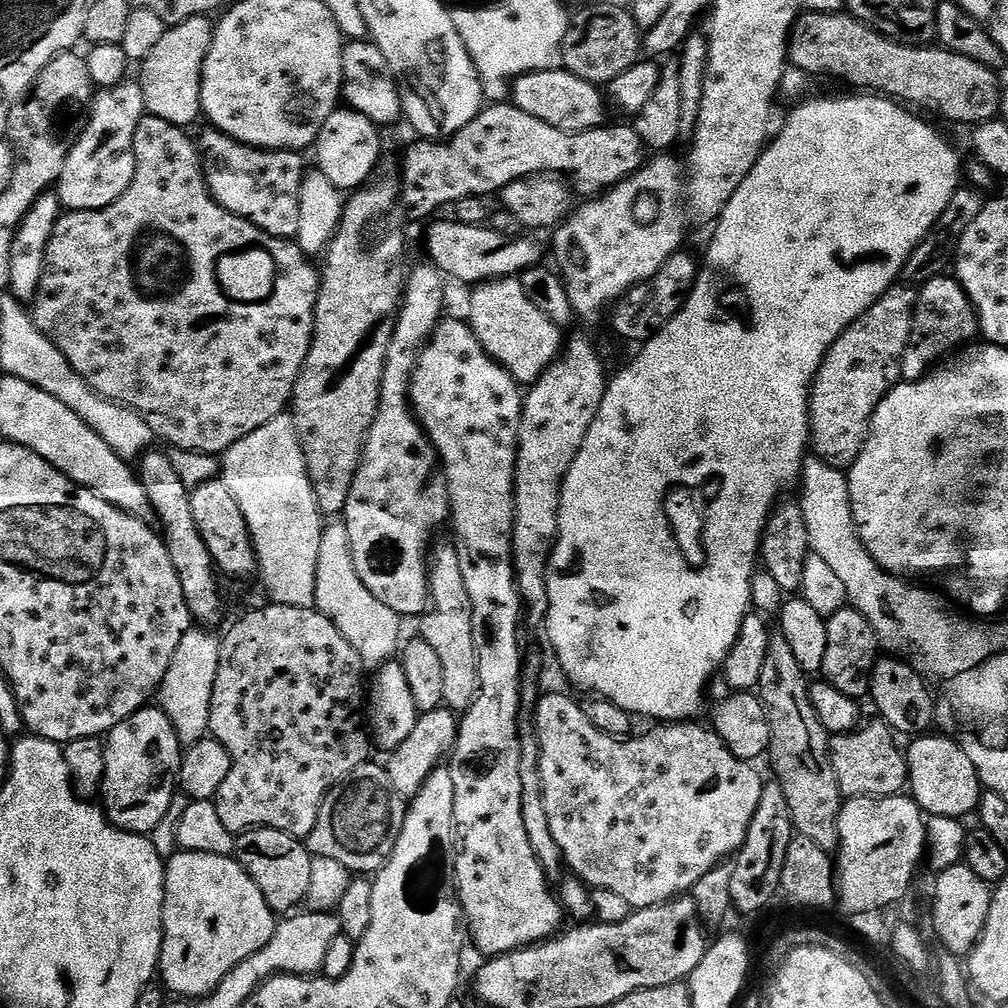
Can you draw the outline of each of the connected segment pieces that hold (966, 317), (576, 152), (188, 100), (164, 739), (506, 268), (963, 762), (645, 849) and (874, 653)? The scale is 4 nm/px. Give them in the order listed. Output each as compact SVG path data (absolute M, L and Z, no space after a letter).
M951 275L936 276L919 289L910 342L902 354L900 363L901 377L908 382L922 379L933 371L937 362L971 345L979 336L980 319L976 316L976 307L970 302L966 290L962 290L960 283Z
M492 102L481 108L473 120L466 122L458 134L447 140L417 139L404 152L404 160L400 165L400 199L399 203L416 220L427 221L435 217L439 208L455 205L457 200L478 196L499 194L510 182L523 180L525 176L543 176L555 174L563 178L581 197L595 198L606 192L627 176L633 176L646 163L646 149L642 138L638 138L635 127L624 124L612 124L591 128L585 132L567 132L550 126L550 122L542 122L542 118L534 118L534 114L526 114L511 102Z
M195 16L181 24L171 25L154 46L150 58L139 65L138 83L144 95L147 115L157 116L166 122L187 129L196 119L201 119L200 83L202 66L210 50L214 24L209 17Z
M145 706L137 710L126 722L118 722L114 730L108 733L104 745L106 754L106 774L102 778L99 803L115 828L123 832L152 834L163 822L172 808L172 799L178 796L178 777L180 775L180 757L182 745L170 718L156 706Z
M455 218L437 219L437 224L429 223L428 237L424 244L428 247L427 259L440 269L445 277L453 276L467 286L475 286L486 280L506 280L519 277L528 268L541 263L540 248L529 238L503 236L490 226L466 226Z
M921 735L906 748L910 795L921 812L928 816L945 816L955 820L968 818L980 806L982 785L978 770L974 770L974 762L966 758L966 750L956 745L951 736L932 735Z
M560 692L541 695L534 709L534 731L536 742L540 746L540 777L542 778L542 794L546 818L550 822L550 831L554 833L554 842L564 855L564 864L572 867L577 877L588 885L589 889L601 888L618 894L625 902L630 902L634 910L664 904L667 900L675 900L677 896L691 893L692 888L702 878L702 874L710 874L720 864L735 857L744 844L750 822L754 818L754 810L758 808L758 798L764 789L765 781L755 772L753 765L740 760L729 750L716 731L711 727L703 728L700 722L664 722L652 726L645 736L639 734L631 738L617 738L602 734L590 718L586 718L583 707L575 704L568 696Z
M851 606L827 617L827 622L826 658L822 658L822 670L819 673L823 683L834 686L834 690L853 698L867 697L872 690L872 671L882 652L874 626L870 626L860 611Z

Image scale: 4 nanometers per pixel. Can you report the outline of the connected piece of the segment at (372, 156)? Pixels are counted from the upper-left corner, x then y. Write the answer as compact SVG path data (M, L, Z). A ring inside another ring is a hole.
M347 106L337 107L336 111L330 114L330 118L326 118L322 130L316 136L315 167L322 174L326 174L326 178L330 178L330 182L334 182L334 186L339 188L341 193L348 194L357 188L363 188L382 159L380 132L378 125L366 118L366 114Z

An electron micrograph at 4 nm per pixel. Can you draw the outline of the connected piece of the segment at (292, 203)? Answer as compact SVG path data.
M209 127L208 132L198 136L200 161L204 163L204 177L208 183L210 194L230 214L238 218L246 218L258 230L283 240L292 240L298 234L298 194L302 191L302 178L306 165L299 151L286 148L255 148L249 144L238 142L224 132Z

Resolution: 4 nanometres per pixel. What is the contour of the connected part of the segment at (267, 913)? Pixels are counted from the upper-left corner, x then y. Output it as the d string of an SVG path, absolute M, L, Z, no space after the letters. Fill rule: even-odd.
M183 850L173 853L164 865L164 937L158 976L173 997L199 1000L201 996L209 996L218 982L222 982L234 966L238 966L238 962L246 962L250 954L258 954L258 950L270 942L278 916L266 898L262 898L262 890L258 890L250 874L246 874L246 870L232 856Z

